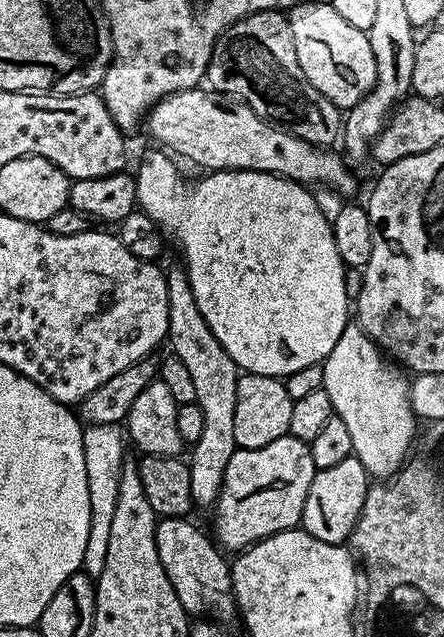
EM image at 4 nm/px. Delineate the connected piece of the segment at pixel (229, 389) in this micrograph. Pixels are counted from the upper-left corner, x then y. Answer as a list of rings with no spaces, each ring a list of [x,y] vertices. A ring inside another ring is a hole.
[[[170,268],[165,278],[169,308],[167,345],[173,348],[170,349],[172,356],[183,359],[195,387],[195,404],[203,411],[203,435],[199,435],[199,443],[191,446],[192,452],[197,453],[197,465],[195,461],[195,471],[191,475],[191,499],[198,510],[209,511],[217,503],[223,471],[227,471],[227,463],[231,463],[231,455],[238,449],[235,443],[235,387],[239,370],[219,339],[215,339],[211,327],[207,327],[203,311],[199,311],[199,303],[195,303],[191,291],[188,269]]]

